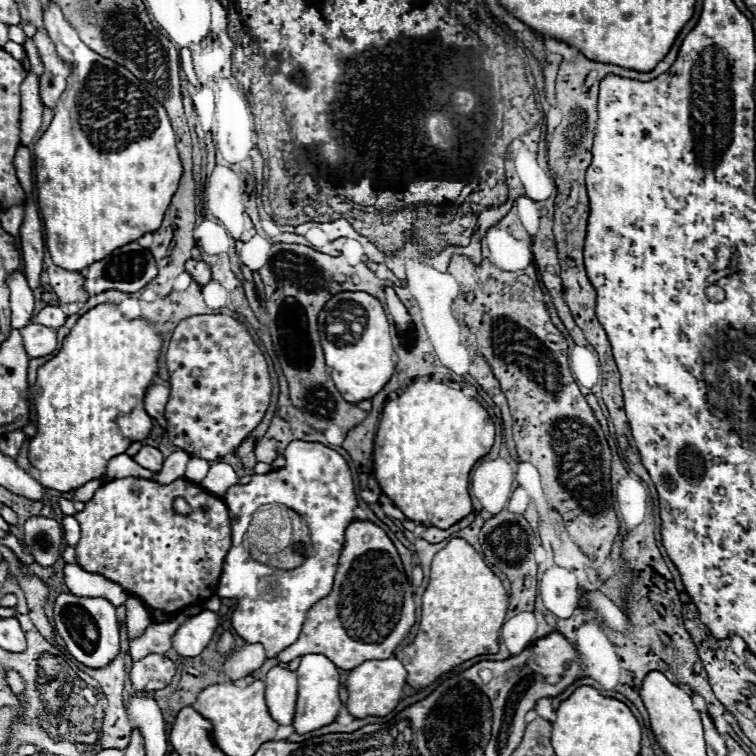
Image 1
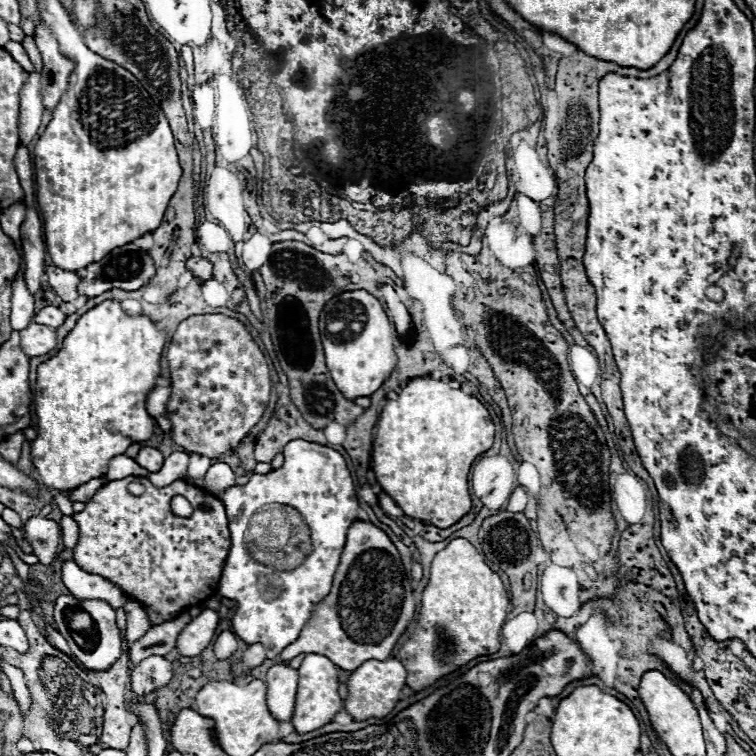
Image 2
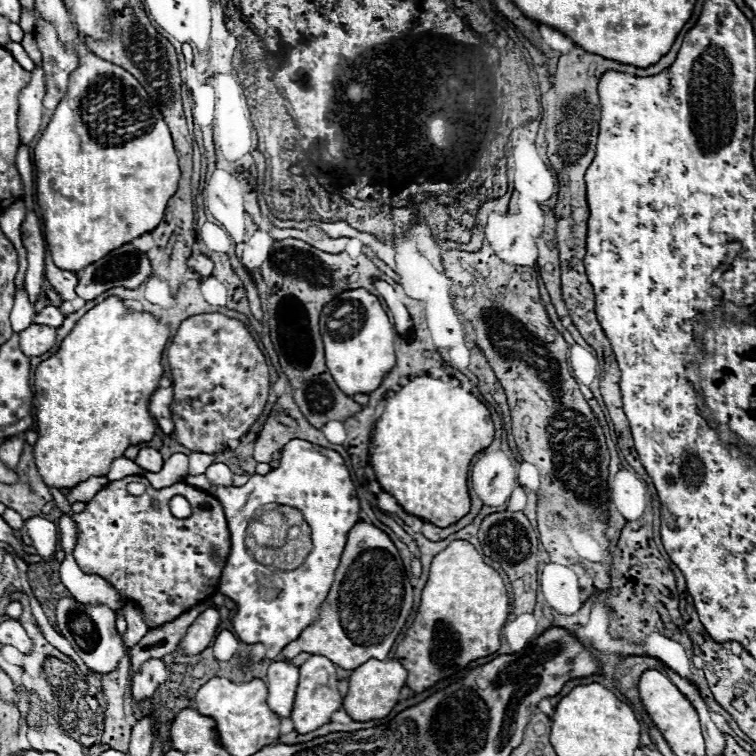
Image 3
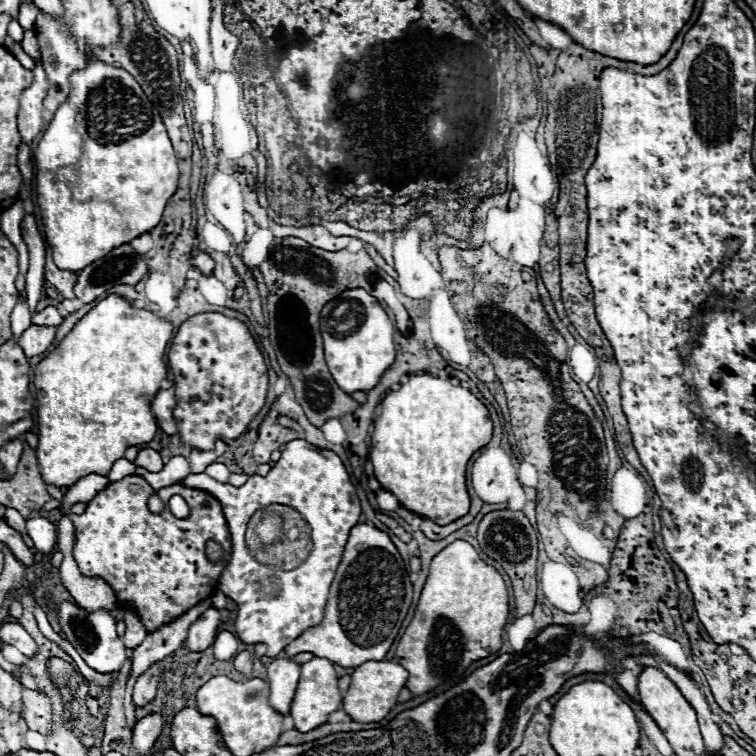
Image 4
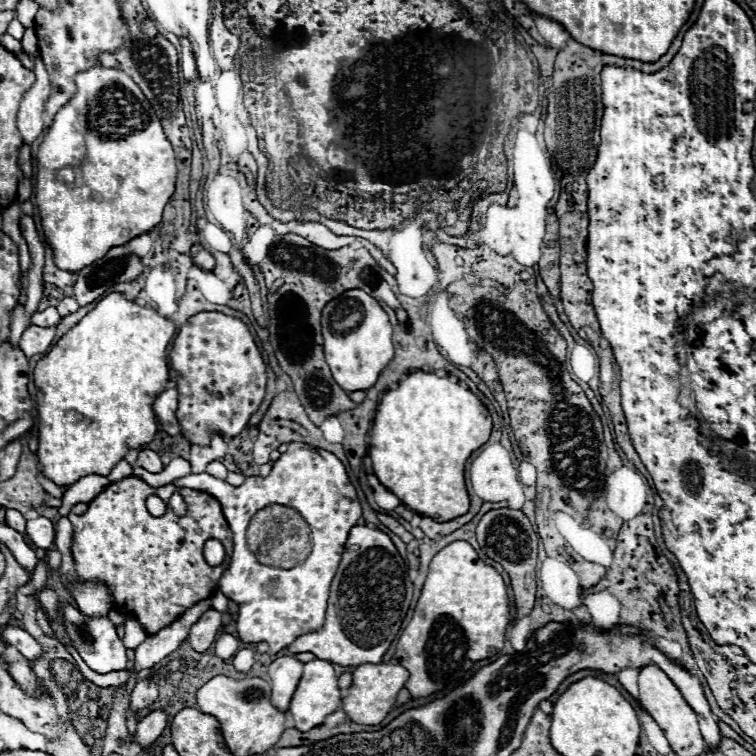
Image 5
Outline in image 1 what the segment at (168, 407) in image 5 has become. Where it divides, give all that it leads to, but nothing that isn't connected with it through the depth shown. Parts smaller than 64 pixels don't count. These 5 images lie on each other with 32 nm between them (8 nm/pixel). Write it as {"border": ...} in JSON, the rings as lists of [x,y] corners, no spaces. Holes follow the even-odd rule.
{"border":[[[152,384],[150,390],[146,392],[146,398],[144,398],[144,406],[146,406],[146,412],[156,418],[160,422],[160,426],[166,424],[164,420],[164,406],[168,402],[168,394],[170,390],[166,386],[160,386],[160,384]]]}

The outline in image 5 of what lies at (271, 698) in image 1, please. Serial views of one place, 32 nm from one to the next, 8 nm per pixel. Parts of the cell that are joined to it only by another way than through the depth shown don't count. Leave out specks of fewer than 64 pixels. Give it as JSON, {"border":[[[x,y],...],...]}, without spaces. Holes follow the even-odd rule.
{"border":[[[294,656],[276,658],[268,666],[268,674],[272,680],[272,702],[276,708],[288,710],[288,704],[296,692],[302,670],[304,670],[304,662],[296,660]]]}

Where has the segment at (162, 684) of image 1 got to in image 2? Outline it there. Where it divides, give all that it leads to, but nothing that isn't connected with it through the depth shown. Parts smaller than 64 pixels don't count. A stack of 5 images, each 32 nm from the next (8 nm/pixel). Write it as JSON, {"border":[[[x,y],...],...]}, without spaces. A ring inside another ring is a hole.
{"border":[[[150,656],[132,668],[132,692],[142,698],[166,686],[172,678],[172,664],[162,656]]]}

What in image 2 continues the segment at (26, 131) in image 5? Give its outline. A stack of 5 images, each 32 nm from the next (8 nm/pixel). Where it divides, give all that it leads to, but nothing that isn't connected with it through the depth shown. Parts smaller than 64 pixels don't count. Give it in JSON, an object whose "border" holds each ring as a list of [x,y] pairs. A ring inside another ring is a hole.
{"border":[[[30,76],[28,84],[22,86],[20,90],[20,140],[24,146],[30,144],[30,140],[36,136],[40,128],[40,118],[44,112],[42,106],[42,78],[40,76]]]}

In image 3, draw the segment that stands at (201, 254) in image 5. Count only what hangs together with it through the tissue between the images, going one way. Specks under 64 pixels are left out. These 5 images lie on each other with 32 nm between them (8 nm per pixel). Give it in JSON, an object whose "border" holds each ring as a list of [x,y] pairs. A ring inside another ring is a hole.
{"border":[[[194,254],[194,256],[188,258],[188,266],[190,266],[194,272],[198,272],[202,278],[208,278],[208,276],[212,276],[214,262],[212,262],[208,256],[204,256],[204,254]]]}

